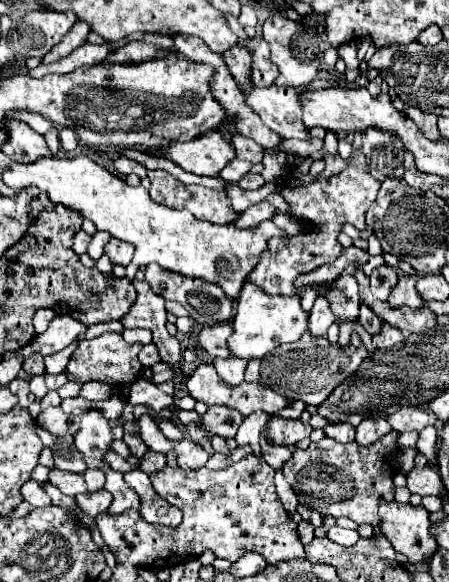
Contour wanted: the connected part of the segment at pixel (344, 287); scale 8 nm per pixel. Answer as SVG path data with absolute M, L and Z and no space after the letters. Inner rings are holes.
M350 263L340 277L336 277L330 283L314 283L308 285L306 289L314 289L316 295L324 295L324 299L328 299L332 313L336 317L338 323L342 321L358 321L358 283L356 283L356 273L358 265Z

